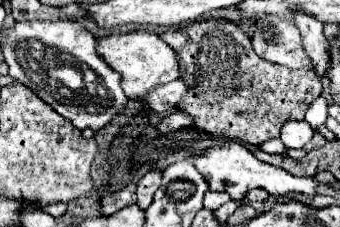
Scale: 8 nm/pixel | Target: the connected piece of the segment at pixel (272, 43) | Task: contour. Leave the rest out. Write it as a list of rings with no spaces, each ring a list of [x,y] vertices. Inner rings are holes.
[[[269,16],[263,22],[257,22],[251,26],[251,42],[253,50],[257,56],[263,60],[275,62],[275,64],[285,64],[287,68],[301,68],[307,72],[315,70],[313,60],[309,60],[305,48],[303,48],[303,38],[299,28],[283,18]]]

